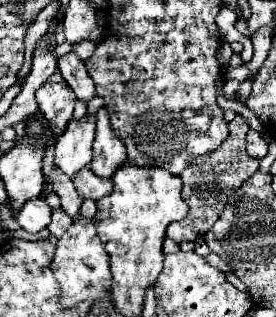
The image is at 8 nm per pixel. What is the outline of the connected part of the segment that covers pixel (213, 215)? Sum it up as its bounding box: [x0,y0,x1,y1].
[167,114,259,242]

